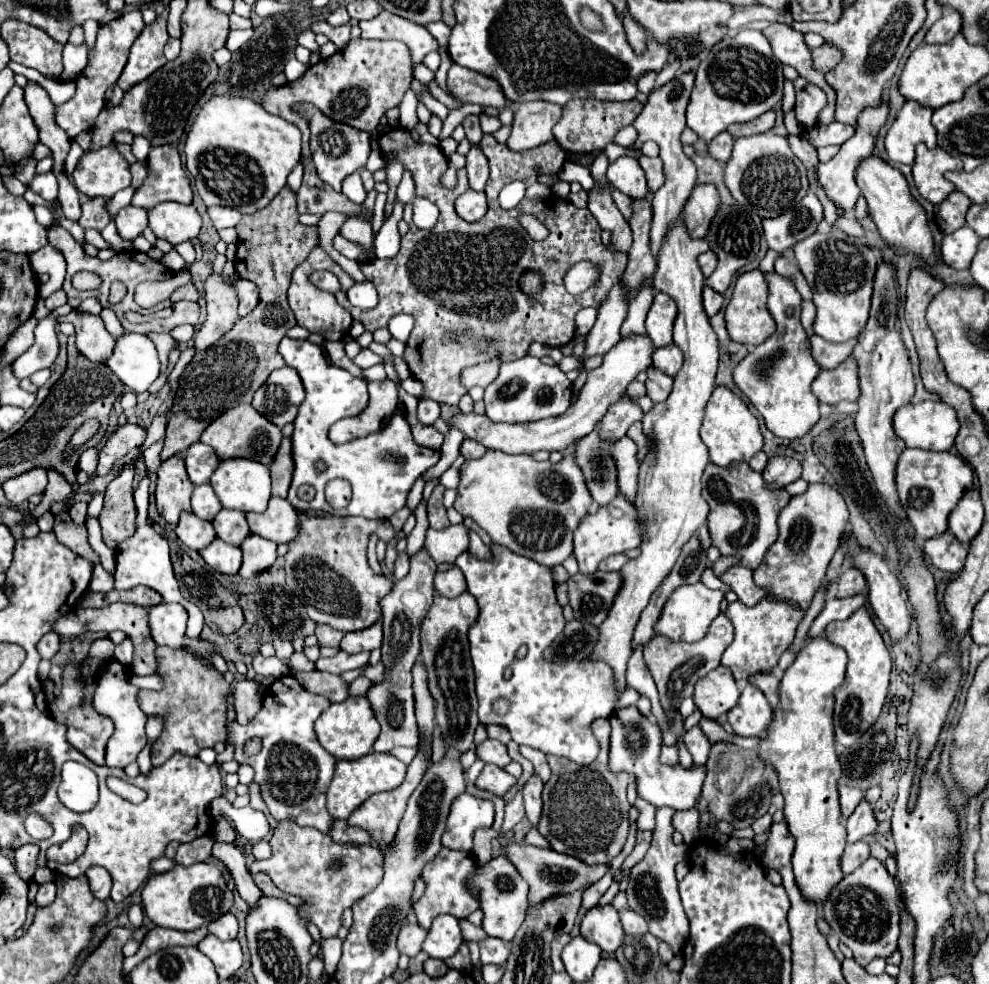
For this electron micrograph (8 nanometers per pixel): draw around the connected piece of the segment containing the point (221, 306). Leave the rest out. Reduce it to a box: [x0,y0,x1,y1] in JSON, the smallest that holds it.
[194,274,238,350]

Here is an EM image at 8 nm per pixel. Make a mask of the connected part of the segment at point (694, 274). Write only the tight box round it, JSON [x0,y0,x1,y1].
[592,214,718,692]

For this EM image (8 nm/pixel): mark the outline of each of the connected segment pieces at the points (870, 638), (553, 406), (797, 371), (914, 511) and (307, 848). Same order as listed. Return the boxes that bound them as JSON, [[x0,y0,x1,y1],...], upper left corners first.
[[826,606,892,746],[486,356,572,422],[732,272,820,440],[896,448,972,540],[250,820,382,938]]

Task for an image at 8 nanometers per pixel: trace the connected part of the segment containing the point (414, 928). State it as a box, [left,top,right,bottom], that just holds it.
[398,924,426,956]

